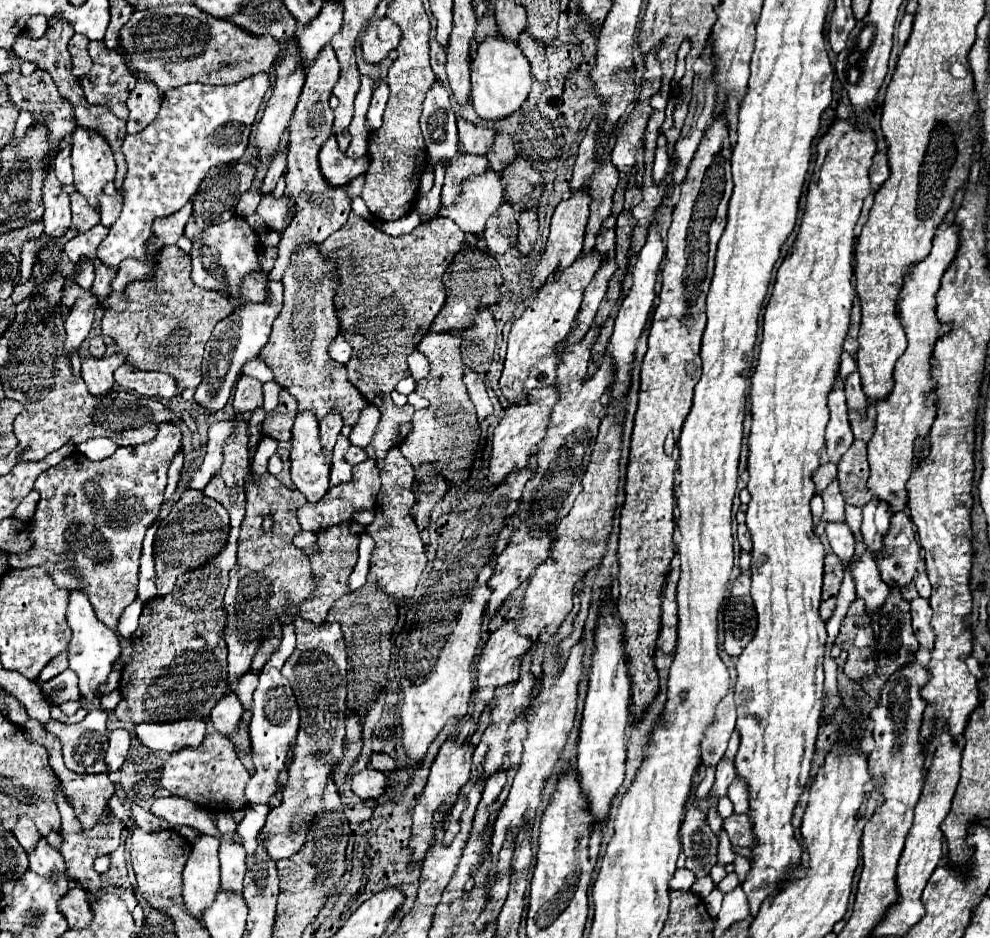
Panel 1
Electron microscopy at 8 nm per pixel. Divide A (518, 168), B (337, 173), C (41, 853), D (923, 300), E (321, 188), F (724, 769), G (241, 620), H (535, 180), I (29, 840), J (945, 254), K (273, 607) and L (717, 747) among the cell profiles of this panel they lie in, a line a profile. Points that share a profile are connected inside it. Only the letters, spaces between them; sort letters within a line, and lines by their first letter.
A H
B
C
D J
E
F
G K
I
L

